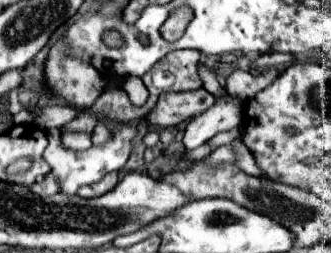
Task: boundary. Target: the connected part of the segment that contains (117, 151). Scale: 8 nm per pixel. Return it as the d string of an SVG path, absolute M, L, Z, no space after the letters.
M129 124L115 126L113 128L113 140L107 142L105 146L97 146L97 148L93 146L93 148L89 148L85 152L75 152L75 150L67 150L67 148L61 146L59 130L53 128L53 130L49 130L49 146L43 152L43 160L51 166L51 172L57 178L57 184L59 184L61 192L67 194L67 196L73 196L73 194L77 194L77 190L81 186L99 182L111 170L121 170L125 166L127 158L129 158L133 136L135 136L135 128L133 126L129 126Z

